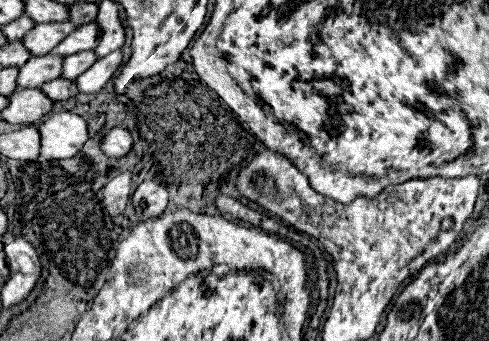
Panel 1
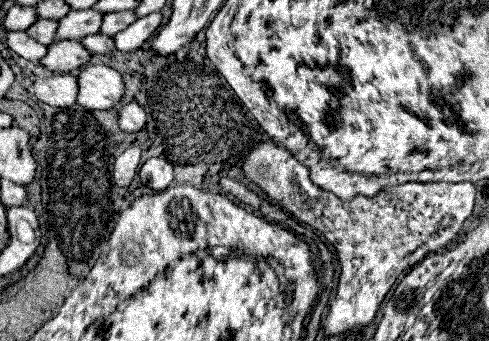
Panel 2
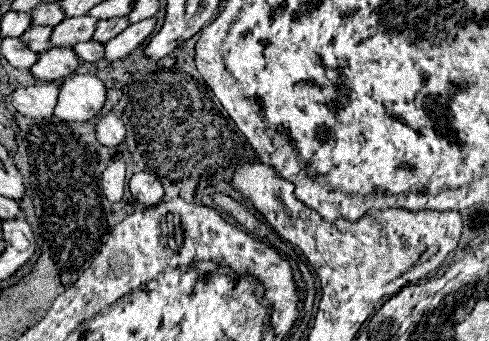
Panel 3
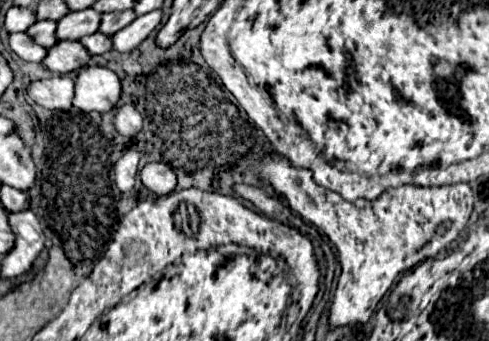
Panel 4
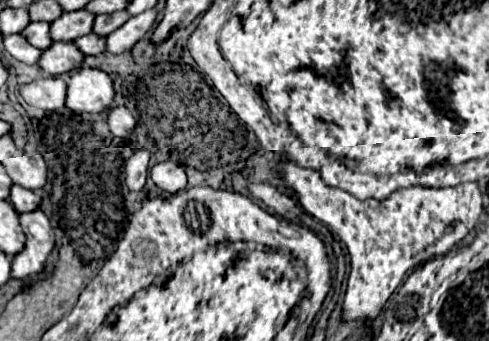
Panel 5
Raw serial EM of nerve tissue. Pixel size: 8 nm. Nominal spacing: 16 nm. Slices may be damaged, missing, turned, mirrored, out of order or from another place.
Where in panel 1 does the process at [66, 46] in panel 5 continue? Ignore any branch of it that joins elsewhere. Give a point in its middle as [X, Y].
[25, 107]

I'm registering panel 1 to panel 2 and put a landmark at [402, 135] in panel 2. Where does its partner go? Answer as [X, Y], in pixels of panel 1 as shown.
[404, 132]

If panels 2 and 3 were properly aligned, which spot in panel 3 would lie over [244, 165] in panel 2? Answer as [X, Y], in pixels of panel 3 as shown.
[231, 180]

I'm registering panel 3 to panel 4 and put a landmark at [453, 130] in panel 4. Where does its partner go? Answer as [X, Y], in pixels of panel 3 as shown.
[442, 153]

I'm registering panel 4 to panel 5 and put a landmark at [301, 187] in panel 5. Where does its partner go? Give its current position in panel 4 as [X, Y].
[292, 188]

